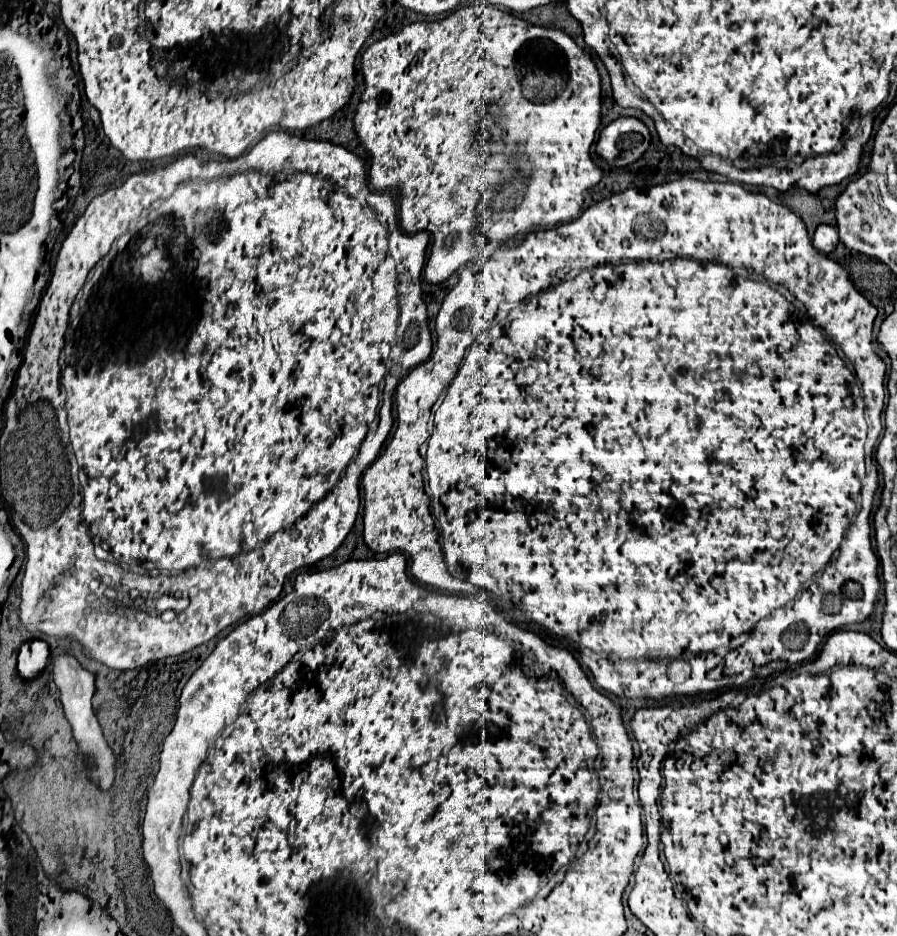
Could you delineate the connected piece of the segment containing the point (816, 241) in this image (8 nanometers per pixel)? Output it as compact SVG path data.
M820 223L814 231L814 239L812 239L812 245L822 251L822 253L830 253L838 243L838 233L832 225L826 225L826 223Z

